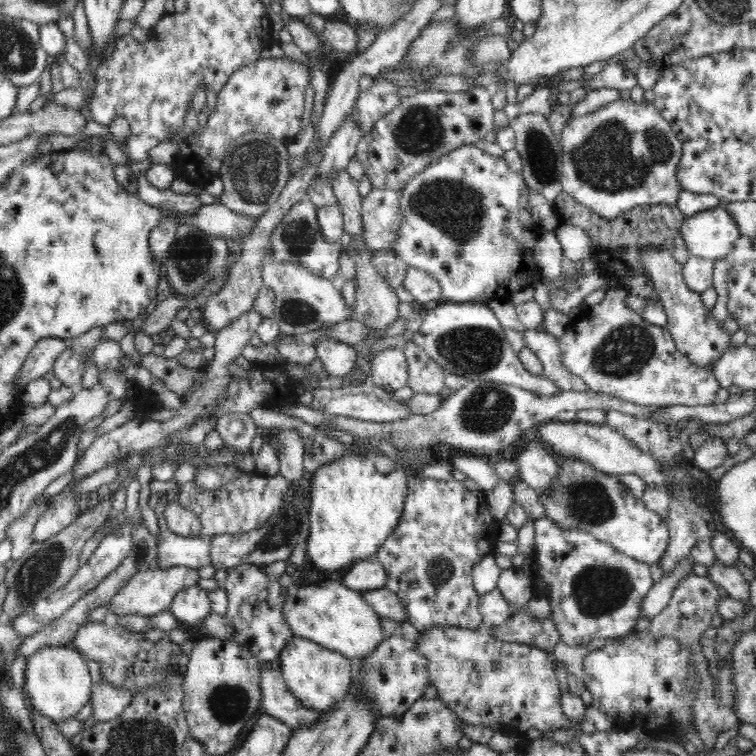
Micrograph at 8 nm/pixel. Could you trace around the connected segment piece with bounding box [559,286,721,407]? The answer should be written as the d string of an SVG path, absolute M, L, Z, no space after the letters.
M608 286L604 300L591 307L589 316L571 322L564 336L559 338L564 367L572 375L582 379L590 391L611 395L640 407L678 405L696 407L715 404L721 385L713 372L696 364L689 364L688 358L676 349L676 343L665 327L650 324L641 314L626 305L628 294L629 292L624 288L614 289Z

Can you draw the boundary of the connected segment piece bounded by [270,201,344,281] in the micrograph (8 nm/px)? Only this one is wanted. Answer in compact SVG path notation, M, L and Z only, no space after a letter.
M307 201L294 204L282 216L280 224L272 232L270 238L271 254L277 260L289 262L290 264L299 264L322 278L336 281L338 269L340 268L338 261L344 250L340 241L328 242L325 240L318 224L317 210L318 206L316 204Z

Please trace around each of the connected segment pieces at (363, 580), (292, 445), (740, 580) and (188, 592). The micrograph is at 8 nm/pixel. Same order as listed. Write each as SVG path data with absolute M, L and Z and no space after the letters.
M368 558L352 565L342 578L342 584L356 592L386 588L387 574L383 564L375 558Z
M281 430L278 433L278 443L281 449L277 452L279 460L279 473L294 485L296 482L302 480L306 471L302 462L304 462L304 442L301 437L293 430Z
M719 560L708 567L708 578L718 586L725 588L730 598L739 601L750 601L750 583L733 566L726 566Z
M198 585L188 586L176 592L169 610L180 625L188 624L188 626L198 626L202 620L206 620L206 616L210 616L210 612L213 612L208 591Z

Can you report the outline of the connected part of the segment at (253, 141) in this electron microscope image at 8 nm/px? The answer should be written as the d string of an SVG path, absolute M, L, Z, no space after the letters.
M248 131L230 141L225 150L226 156L218 172L224 188L218 201L238 214L256 218L262 216L278 200L290 180L287 142L260 132Z

